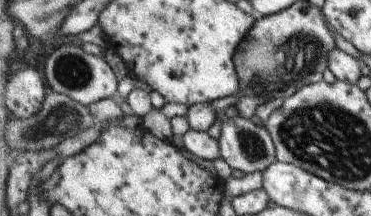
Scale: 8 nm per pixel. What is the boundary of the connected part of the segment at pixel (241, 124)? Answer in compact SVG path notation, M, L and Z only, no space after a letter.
M244 116L222 123L220 137L223 159L244 174L264 171L277 160L277 147L265 127Z

